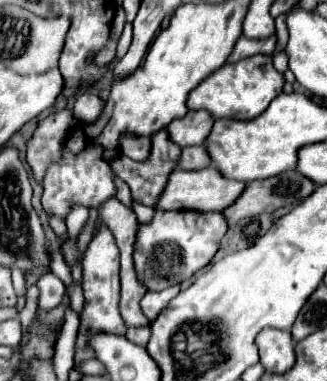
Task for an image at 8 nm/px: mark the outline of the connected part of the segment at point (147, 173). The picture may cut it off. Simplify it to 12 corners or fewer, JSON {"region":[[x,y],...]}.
{"region":[[168,130],[150,136],[148,160],[124,154],[112,170],[140,204],[154,206],[180,146]]}

